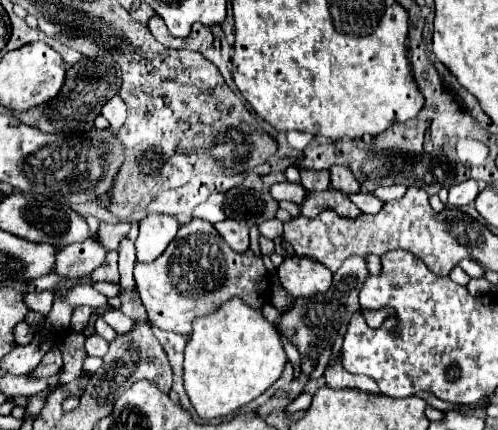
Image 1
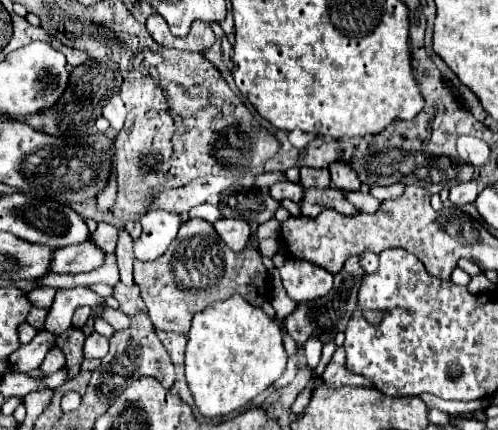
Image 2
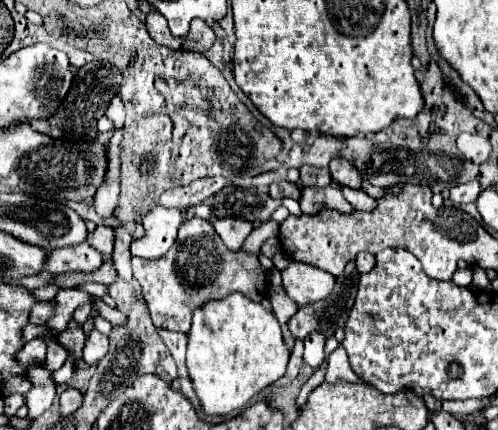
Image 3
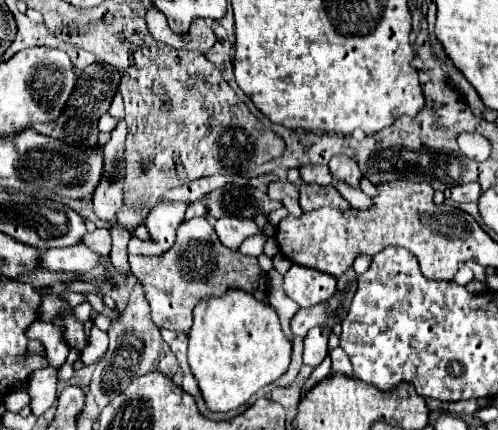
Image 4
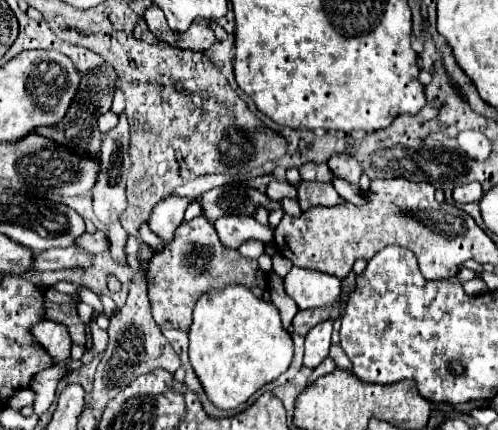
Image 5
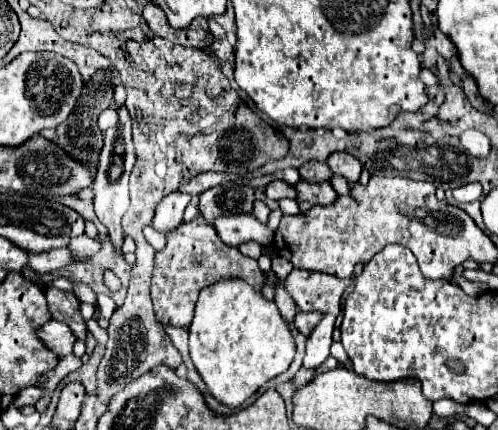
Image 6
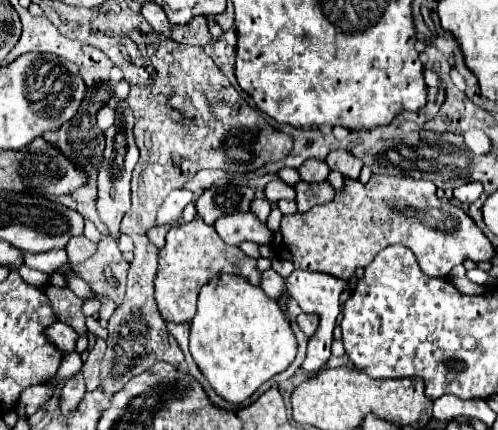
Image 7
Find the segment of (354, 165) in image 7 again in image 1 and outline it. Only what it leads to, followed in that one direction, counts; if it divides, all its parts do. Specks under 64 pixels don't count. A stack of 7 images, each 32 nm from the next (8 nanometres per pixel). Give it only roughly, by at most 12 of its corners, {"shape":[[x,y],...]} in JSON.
{"shape":[[332,166],[332,190],[356,194],[360,186],[346,166]]}

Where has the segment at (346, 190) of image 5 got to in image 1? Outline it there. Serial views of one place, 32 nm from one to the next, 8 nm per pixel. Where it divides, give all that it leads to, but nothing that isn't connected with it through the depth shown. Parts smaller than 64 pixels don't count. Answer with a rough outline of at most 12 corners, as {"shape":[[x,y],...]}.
{"shape":[[370,192],[348,196],[364,214],[376,214],[384,202]]}

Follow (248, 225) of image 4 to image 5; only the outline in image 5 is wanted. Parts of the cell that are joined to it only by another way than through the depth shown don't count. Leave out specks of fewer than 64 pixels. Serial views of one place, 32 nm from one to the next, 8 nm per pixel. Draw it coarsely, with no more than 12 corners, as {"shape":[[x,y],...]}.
{"shape":[[222,216],[218,238],[238,248],[248,238],[270,242],[274,232],[252,216]]}

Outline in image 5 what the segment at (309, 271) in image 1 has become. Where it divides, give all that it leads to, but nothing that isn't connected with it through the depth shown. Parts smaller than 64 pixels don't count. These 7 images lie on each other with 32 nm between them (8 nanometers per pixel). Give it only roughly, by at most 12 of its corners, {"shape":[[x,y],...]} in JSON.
{"shape":[[294,266],[284,290],[306,310],[336,304],[340,280]]}

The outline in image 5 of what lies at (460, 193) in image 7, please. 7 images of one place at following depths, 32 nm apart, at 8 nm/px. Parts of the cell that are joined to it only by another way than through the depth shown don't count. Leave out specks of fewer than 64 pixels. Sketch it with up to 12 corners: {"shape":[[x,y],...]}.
{"shape":[[476,182],[452,190],[456,202],[478,202],[482,186]]}

